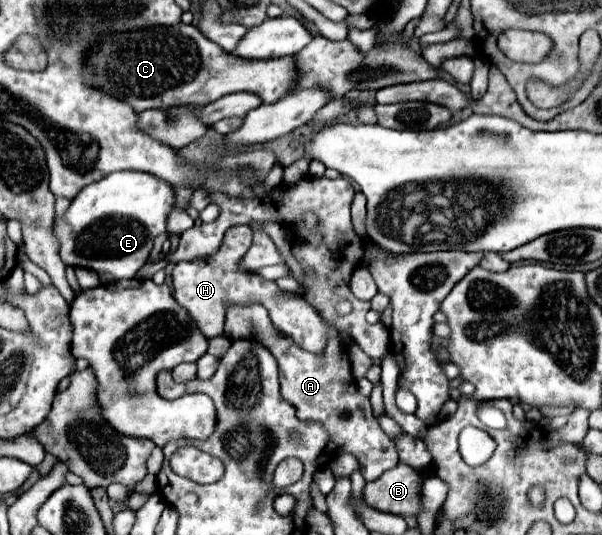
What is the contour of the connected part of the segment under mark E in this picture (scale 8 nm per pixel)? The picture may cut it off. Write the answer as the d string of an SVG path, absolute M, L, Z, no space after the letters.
M117 171L87 185L67 213L55 221L55 235L61 243L61 259L69 267L83 267L97 273L111 273L119 279L133 279L145 265L153 239L167 233L167 217L175 207L173 187L149 173Z

